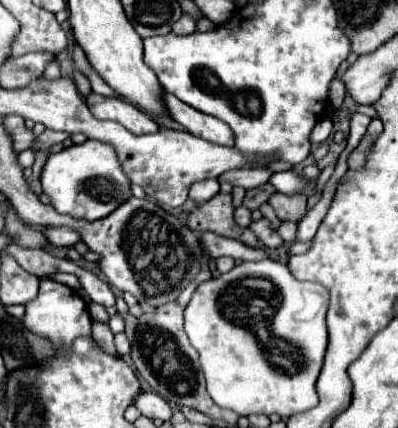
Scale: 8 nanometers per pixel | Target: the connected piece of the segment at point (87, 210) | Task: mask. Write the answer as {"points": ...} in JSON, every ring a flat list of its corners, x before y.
{"points":[[87,140,79,146,73,144,51,154,41,172,41,188,59,214,89,222,109,216,131,198,131,182,125,176,115,150,99,140]]}

